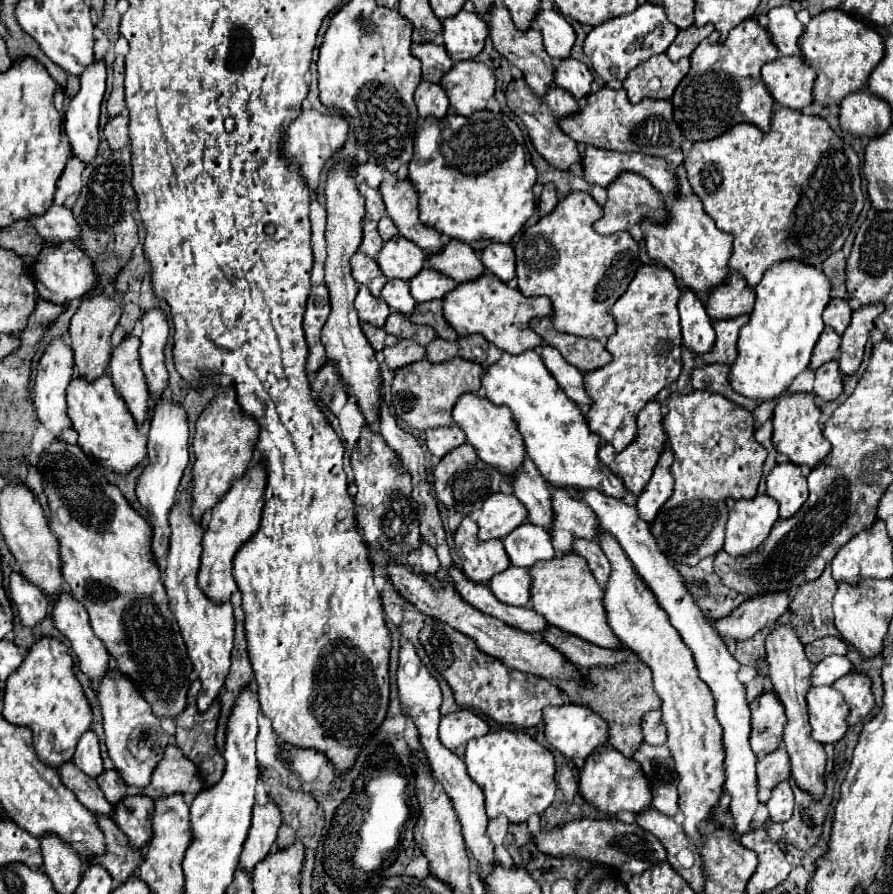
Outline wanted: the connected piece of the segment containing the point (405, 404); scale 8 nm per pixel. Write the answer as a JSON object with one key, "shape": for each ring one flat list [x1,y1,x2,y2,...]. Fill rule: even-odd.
{"shape":[[450,358,440,364,430,364,428,360,422,360,410,366,402,366,402,370,396,370,394,374,392,402,396,416,402,418,410,428,424,432,428,428,452,426,452,406,462,392,480,390,482,366,462,358]]}

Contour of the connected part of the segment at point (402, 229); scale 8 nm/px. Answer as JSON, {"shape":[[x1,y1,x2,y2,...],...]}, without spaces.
{"shape":[[384,172,380,194,386,206,386,214,396,222,396,228,404,238,412,240,428,254,442,248,440,234,434,228,422,224,418,218,418,192,408,182,408,178,400,180,398,174]]}

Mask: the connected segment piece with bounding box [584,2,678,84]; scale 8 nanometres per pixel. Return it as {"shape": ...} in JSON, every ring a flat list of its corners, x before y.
{"shape":[[644,2,626,16,616,16,594,26,584,40,584,54,590,58,594,72,610,84,612,80,624,80,626,74,640,62,666,52,676,34,678,28,666,18,662,6]]}

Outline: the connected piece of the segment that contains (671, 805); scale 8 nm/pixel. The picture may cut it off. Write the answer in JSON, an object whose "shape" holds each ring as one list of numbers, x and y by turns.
{"shape":[[642,744,634,754,634,760,642,766,650,790,652,790,652,808,666,816,676,816,678,812,678,774,668,746,650,746]]}

